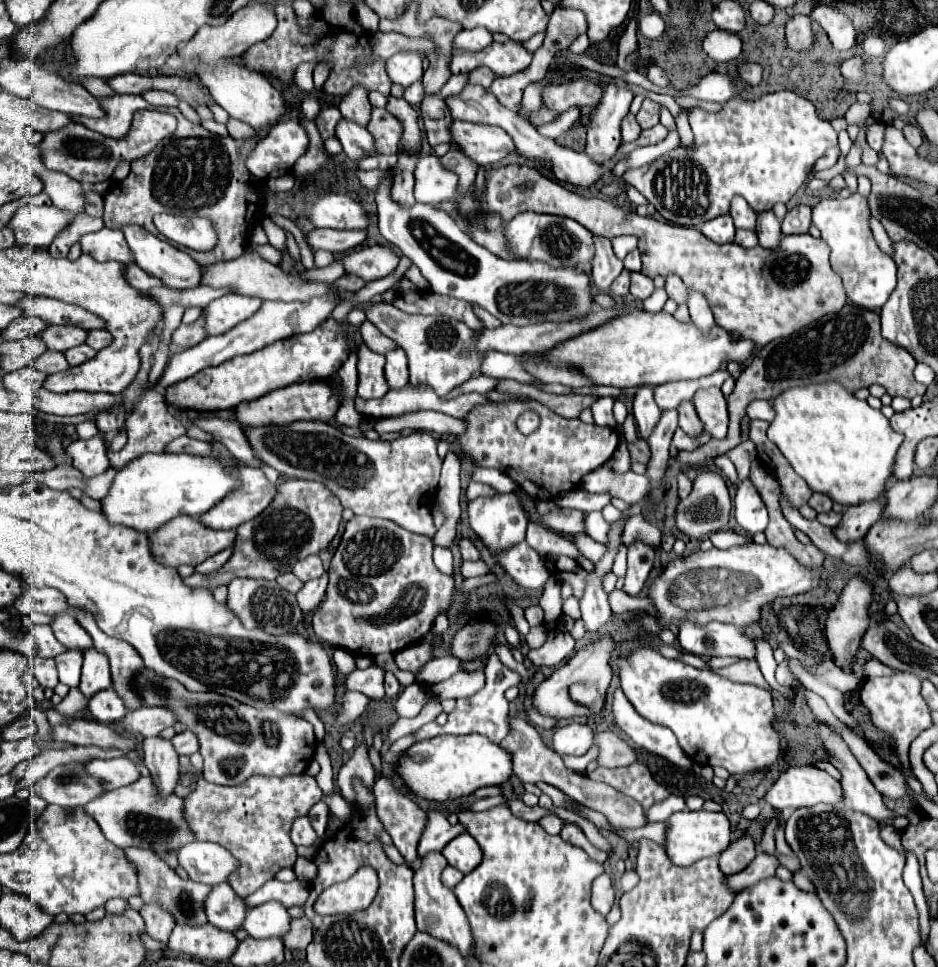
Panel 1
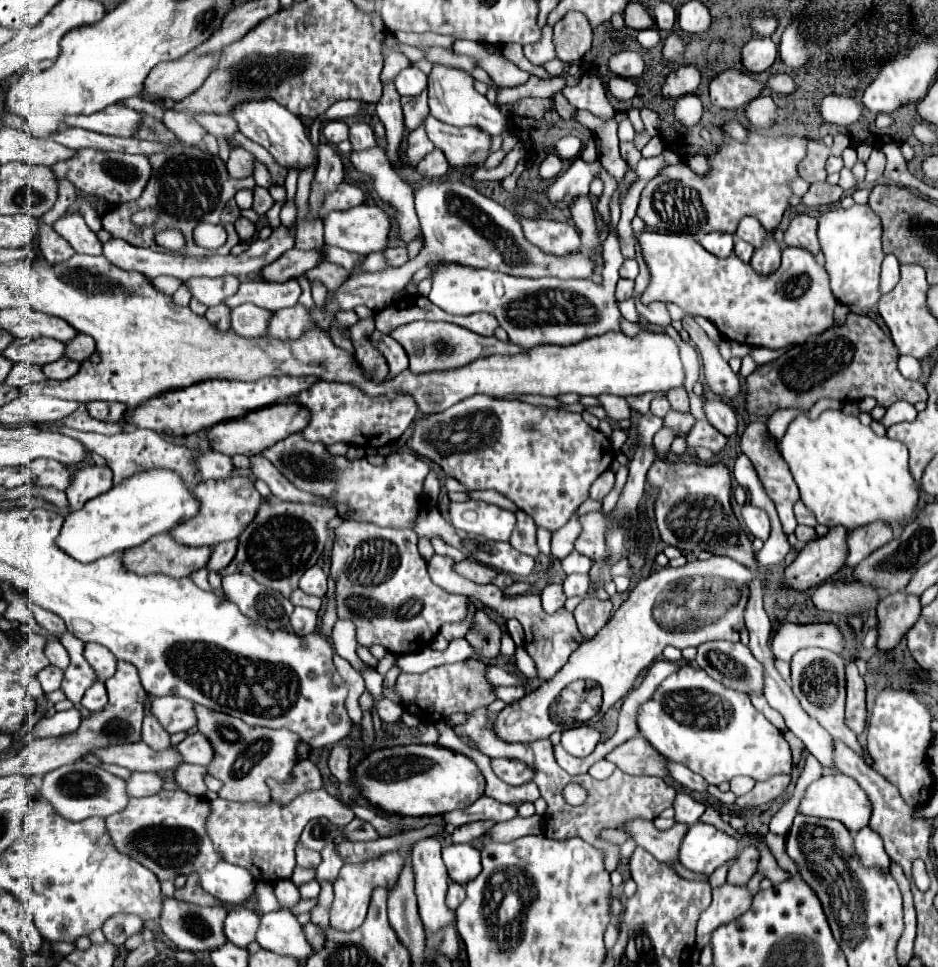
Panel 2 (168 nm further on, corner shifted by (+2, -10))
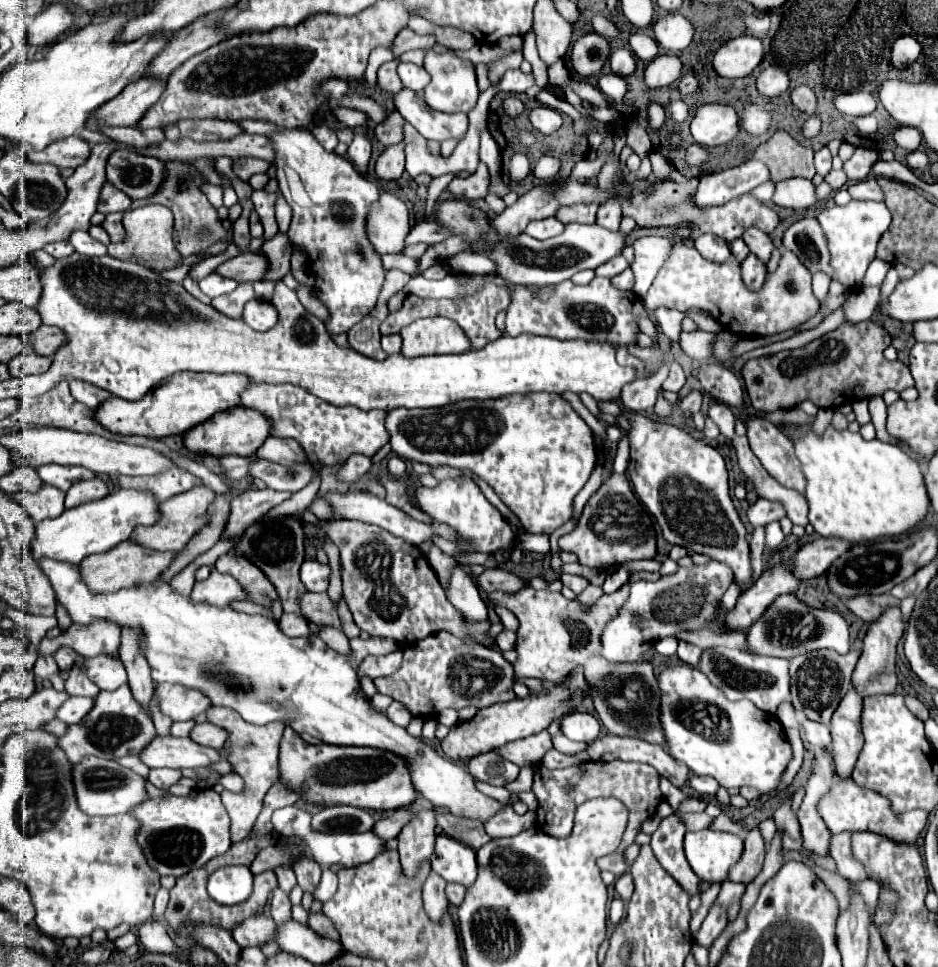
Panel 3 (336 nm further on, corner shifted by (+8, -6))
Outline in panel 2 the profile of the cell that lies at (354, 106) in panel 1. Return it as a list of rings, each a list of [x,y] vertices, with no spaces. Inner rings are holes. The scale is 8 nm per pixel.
[[[364,121],[350,123],[350,143],[352,143],[352,149],[374,147],[376,139],[374,139],[372,127],[368,123],[364,123]]]

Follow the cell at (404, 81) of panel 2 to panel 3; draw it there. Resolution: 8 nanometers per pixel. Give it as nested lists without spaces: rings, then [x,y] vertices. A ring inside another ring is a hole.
[[[400,63],[398,65],[398,75],[402,79],[402,85],[412,89],[412,91],[420,91],[428,85],[430,81],[430,75],[424,67],[420,65],[414,65],[414,63]]]

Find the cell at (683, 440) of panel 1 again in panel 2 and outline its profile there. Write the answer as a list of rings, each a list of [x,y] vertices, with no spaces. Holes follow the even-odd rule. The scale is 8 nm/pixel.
[[[696,421],[694,427],[690,429],[690,433],[686,435],[686,445],[688,445],[688,449],[708,447],[710,451],[718,453],[720,449],[724,449],[726,437],[722,437],[722,433],[714,431],[714,427],[708,421]]]

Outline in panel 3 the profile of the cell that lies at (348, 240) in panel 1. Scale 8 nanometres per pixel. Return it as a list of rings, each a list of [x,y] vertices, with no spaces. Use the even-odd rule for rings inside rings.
[[[242,253],[232,259],[226,259],[220,263],[214,273],[220,273],[222,277],[234,279],[238,283],[242,281],[260,281],[266,271],[266,257],[262,253]]]

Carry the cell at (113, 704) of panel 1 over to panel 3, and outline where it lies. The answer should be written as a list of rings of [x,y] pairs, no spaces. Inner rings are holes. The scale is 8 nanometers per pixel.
[[[76,663],[70,669],[70,675],[66,679],[66,691],[70,695],[80,695],[80,697],[96,697],[98,689],[96,685],[88,679],[88,675],[84,673],[84,663]]]

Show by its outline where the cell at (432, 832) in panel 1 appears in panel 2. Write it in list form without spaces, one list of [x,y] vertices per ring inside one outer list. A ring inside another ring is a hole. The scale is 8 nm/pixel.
[[[476,821],[476,823],[468,823],[468,825],[460,825],[454,829],[454,833],[450,835],[450,843],[472,843],[478,837],[482,837],[494,823],[492,821]]]

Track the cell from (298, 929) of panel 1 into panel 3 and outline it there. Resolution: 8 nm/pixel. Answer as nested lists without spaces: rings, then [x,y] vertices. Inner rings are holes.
[[[312,913],[308,921],[310,921],[310,929],[314,929],[318,935],[328,937],[328,939],[338,939],[338,931],[334,923],[324,913]]]

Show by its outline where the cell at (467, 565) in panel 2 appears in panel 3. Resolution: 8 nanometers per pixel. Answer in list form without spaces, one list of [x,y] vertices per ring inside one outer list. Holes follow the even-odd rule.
[[[486,569],[478,577],[478,587],[492,593],[492,591],[504,591],[504,593],[518,593],[526,587],[526,581],[516,577],[510,571],[504,569]]]

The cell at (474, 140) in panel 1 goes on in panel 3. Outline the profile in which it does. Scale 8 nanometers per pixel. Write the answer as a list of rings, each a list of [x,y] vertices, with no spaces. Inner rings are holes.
[[[402,87],[392,95],[392,105],[396,111],[412,123],[426,139],[446,141],[446,139],[462,139],[468,129],[466,113],[440,113],[434,111],[424,99],[420,99],[414,91]]]

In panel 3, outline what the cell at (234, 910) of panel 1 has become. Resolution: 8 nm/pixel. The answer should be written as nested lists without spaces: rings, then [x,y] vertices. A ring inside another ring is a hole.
[[[266,915],[250,917],[232,931],[232,937],[240,947],[262,947],[264,943],[274,941],[276,923],[272,921],[272,917]]]

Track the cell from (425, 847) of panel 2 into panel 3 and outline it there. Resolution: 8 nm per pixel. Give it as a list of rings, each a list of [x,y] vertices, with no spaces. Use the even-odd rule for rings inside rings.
[[[422,797],[404,809],[412,809],[414,817],[402,827],[396,839],[398,839],[398,853],[400,853],[400,863],[404,867],[404,873],[412,877],[420,861],[432,857],[436,821],[434,821],[432,805]]]

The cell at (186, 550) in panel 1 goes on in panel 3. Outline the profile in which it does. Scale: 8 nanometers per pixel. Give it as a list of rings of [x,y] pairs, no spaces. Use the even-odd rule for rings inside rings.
[[[128,539],[120,545],[116,545],[116,549],[84,557],[84,561],[80,561],[80,579],[88,585],[88,589],[92,593],[114,593],[124,587],[138,587],[138,585],[156,581],[158,575],[164,569],[168,569],[168,565],[172,563],[172,557],[174,557],[174,553],[144,549]]]

